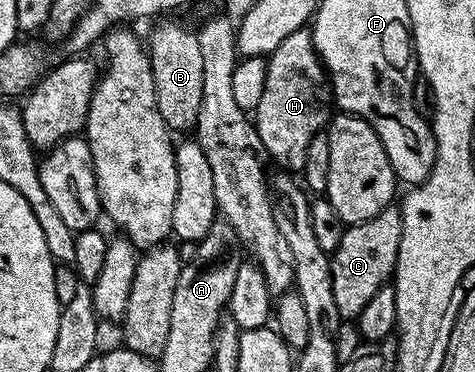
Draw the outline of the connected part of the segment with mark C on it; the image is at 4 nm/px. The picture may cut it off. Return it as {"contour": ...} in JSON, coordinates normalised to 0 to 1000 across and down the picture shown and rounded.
{"contour":[[[821,546],[798,578],[728,613],[722,642],[714,642],[714,664],[693,696],[697,785],[705,793],[705,825],[714,825],[714,847],[720,858],[752,855],[764,836],[764,825],[773,825],[773,815],[781,815],[789,782],[798,782],[808,766],[821,763],[827,731],[836,726],[840,642],[848,642],[848,589],[844,586],[842,559],[827,546]]]}

